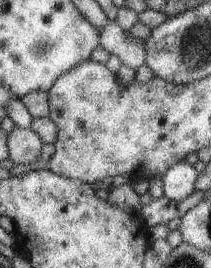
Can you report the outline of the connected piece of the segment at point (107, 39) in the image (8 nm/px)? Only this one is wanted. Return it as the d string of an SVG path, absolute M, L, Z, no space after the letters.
M114 21L100 30L100 44L110 56L117 56L122 64L137 71L145 64L145 46L142 40L137 40L130 31L126 31Z

